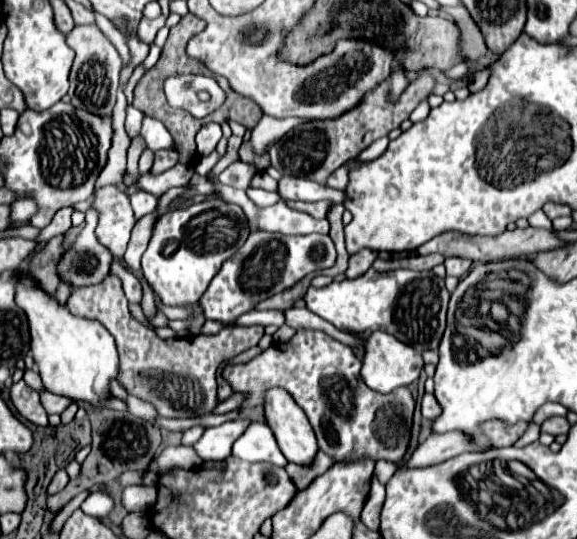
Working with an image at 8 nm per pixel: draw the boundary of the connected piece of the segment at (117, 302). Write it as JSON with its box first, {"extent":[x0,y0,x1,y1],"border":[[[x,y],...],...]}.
{"extent":[66,274,264,418],"border":[[[108,274],[100,284],[72,288],[66,306],[76,316],[88,316],[92,320],[98,320],[114,336],[120,356],[116,376],[118,382],[128,394],[150,402],[164,418],[196,418],[210,414],[218,406],[218,366],[234,358],[236,354],[256,346],[264,336],[264,326],[226,326],[218,334],[198,334],[188,338],[162,340],[130,314],[122,282],[114,274]]]}

